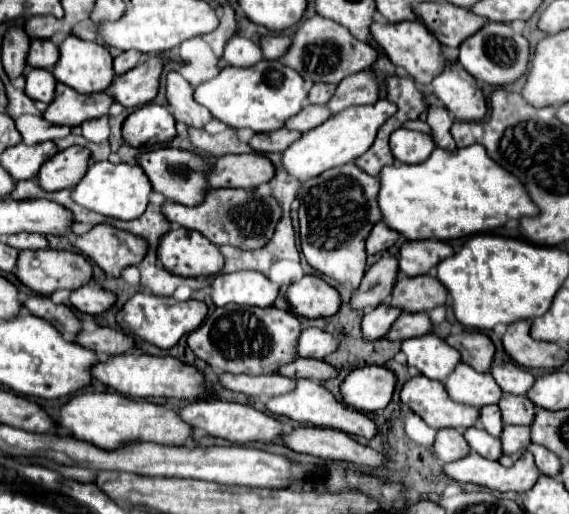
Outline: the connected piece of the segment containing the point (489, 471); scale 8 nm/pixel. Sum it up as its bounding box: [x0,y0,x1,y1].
[443,451,539,493]

